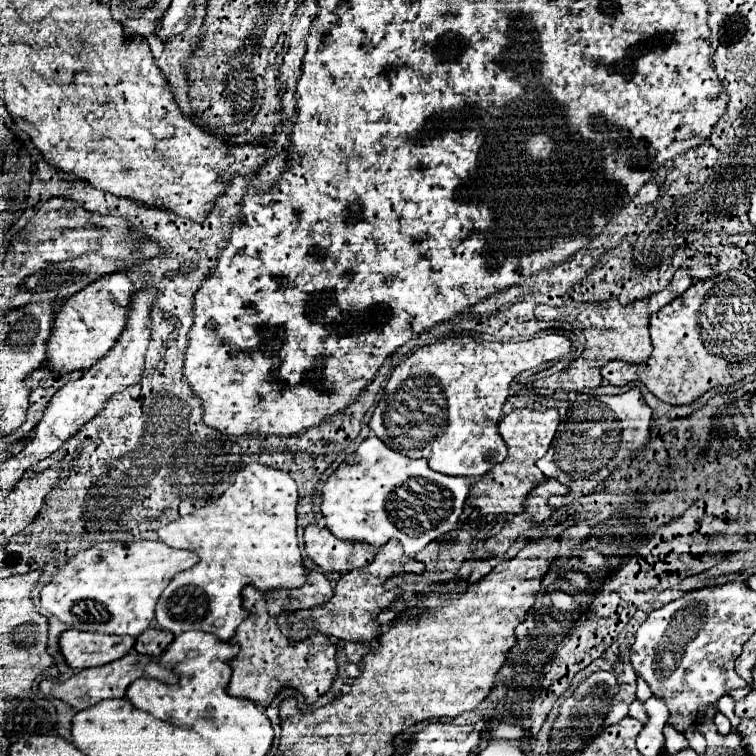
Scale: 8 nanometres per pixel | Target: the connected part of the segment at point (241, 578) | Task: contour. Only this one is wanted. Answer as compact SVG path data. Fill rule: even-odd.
M248 464L238 472L236 482L218 500L162 526L158 530L162 542L172 548L196 548L200 560L190 570L184 570L172 578L172 582L160 594L156 604L156 620L160 628L172 634L182 634L188 630L212 632L226 642L234 636L238 624L248 618L248 610L242 606L244 586L253 585L263 592L270 592L273 588L302 586L306 568L296 538L296 504L298 488L286 472L262 464Z

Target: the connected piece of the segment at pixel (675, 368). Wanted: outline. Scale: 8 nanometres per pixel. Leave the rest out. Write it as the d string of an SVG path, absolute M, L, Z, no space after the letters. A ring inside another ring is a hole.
M712 278L698 280L684 294L658 310L650 318L650 338L654 346L650 358L642 364L612 360L602 368L602 378L614 386L640 380L656 398L668 404L690 404L714 386L730 386L732 378L736 378L736 370L740 370L740 362L728 362L724 354L712 354L712 350L704 346L704 338L700 338L700 306L704 306L704 298L712 294L712 286L716 286Z

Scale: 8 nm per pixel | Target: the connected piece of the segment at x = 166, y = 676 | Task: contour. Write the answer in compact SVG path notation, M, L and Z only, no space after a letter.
M132 650L124 658L118 658L118 660L110 662L110 664L106 664L106 666L100 666L100 668L86 668L80 674L74 674L72 678L64 680L64 682L42 680L40 682L40 690L46 696L54 696L54 698L70 704L74 710L84 710L88 706L98 704L100 700L106 700L106 698L124 698L126 688L136 678L156 678L156 680L162 680L166 684L178 682L178 678L170 670L164 670L156 658L148 658L148 656L142 656L142 654Z

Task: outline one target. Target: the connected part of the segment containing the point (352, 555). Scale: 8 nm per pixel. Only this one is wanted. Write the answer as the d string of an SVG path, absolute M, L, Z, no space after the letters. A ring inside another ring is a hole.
M310 524L304 532L308 558L326 572L350 572L372 562L376 550L360 542L340 542L328 528Z

